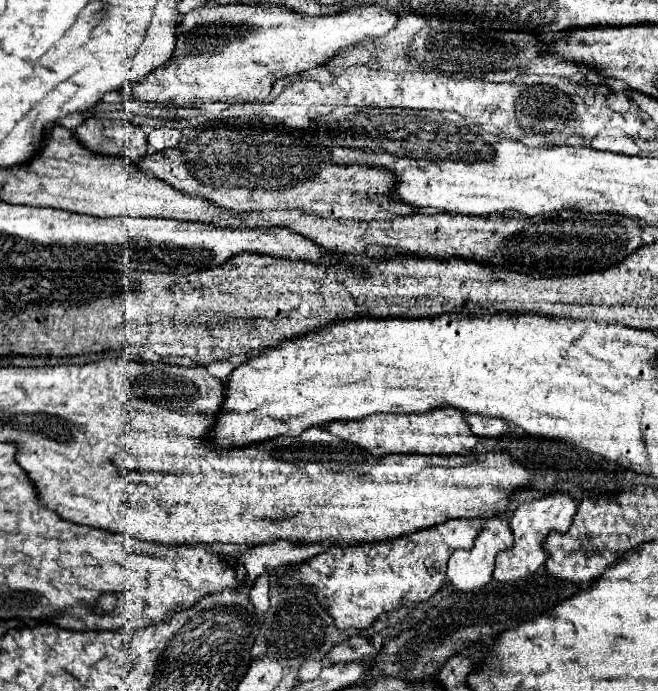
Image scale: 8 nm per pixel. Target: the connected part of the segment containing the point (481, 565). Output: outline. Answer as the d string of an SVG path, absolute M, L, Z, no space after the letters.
M500 516L488 518L486 524L482 526L480 534L474 540L474 548L472 550L456 550L450 556L450 560L448 560L448 580L458 590L478 590L478 588L482 588L492 578L496 554L502 552L502 550L510 550L512 544L514 544L514 536L512 536L512 530L510 530L508 522L504 518L500 518Z

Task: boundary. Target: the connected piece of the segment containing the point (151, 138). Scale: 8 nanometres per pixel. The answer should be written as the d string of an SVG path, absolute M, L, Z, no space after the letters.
M168 126L154 128L154 130L148 134L148 144L154 146L154 150L172 148L172 146L178 144L178 140L180 140L180 130L168 128Z

